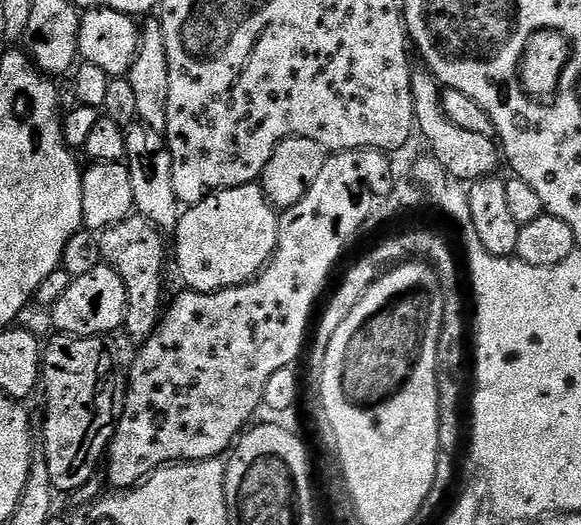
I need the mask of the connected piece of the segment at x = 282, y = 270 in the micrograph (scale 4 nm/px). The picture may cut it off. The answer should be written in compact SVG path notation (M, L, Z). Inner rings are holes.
M361 148L360 150L348 150L347 152L335 152L333 155L327 159L326 165L324 166L324 170L320 170L320 174L316 177L316 182L312 182L312 186L307 190L304 194L304 198L300 198L300 202L296 202L293 204L291 208L285 209L278 217L278 245L276 246L276 250L274 251L274 257L270 259L266 263L265 268L262 269L261 272L258 273L254 279L249 280L246 284L241 284L240 286L232 286L231 288L225 288L224 290L220 290L219 292L192 292L189 290L182 290L182 293L179 294L178 297L175 298L174 301L169 301L168 307L163 311L162 318L159 320L158 325L156 326L156 330L147 340L145 340L142 345L137 349L138 353L134 356L134 361L129 361L128 364L128 379L126 382L126 401L124 402L124 410L122 411L122 417L118 420L118 429L116 430L116 434L112 438L112 442L110 443L110 447L106 450L106 455L104 457L104 472L106 468L106 476L105 479L108 481L110 479L109 487L114 490L129 490L131 488L137 488L139 484L142 483L143 480L146 479L147 476L151 476L158 468L165 468L167 464L173 464L175 462L185 462L187 460L216 460L219 459L223 454L229 453L231 451L232 445L237 441L238 437L242 435L243 432L247 431L250 419L253 418L254 415L257 414L258 408L263 407L262 399L264 398L264 386L268 386L268 382L272 379L272 374L276 374L276 370L284 370L285 368L289 368L291 366L297 365L299 362L298 355L302 352L302 347L307 347L308 344L308 333L312 328L312 320L310 324L310 315L314 312L314 303L318 300L318 295L321 294L322 291L325 293L327 291L326 283L330 280L330 275L334 272L334 267L338 264L338 259L341 258L342 255L346 252L346 247L349 246L350 243L353 242L354 239L358 236L358 231L361 230L362 227L367 227L370 224L370 216L373 214L375 208L377 208L378 203L384 199L390 192L390 189L393 188L394 182L396 179L396 173L390 169L390 160L391 157L387 155L385 152L381 152L378 148Z

